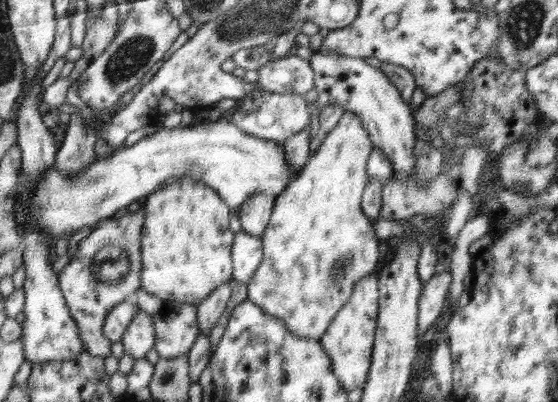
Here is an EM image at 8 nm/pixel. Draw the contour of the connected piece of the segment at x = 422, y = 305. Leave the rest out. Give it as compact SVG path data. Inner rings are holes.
M443 271L435 273L431 280L428 280L425 286L422 286L421 296L418 300L417 331L419 331L419 336L422 337L441 314L443 304L448 300L447 293L451 282L453 282L451 271Z

